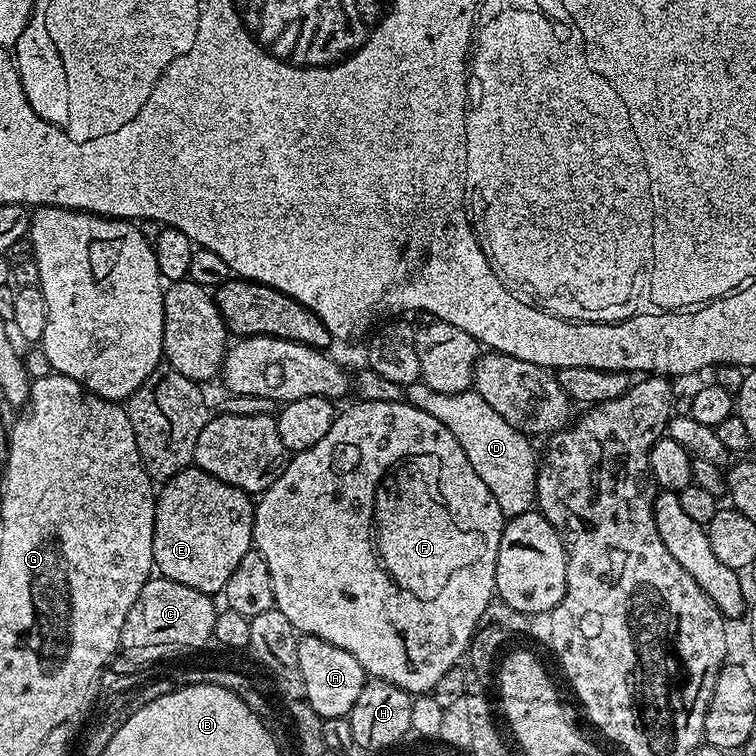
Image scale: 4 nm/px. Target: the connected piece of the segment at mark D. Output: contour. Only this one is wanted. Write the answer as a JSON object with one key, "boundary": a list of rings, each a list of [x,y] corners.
{"boundary":[[[417,382],[407,385],[406,400],[418,410],[426,410],[426,414],[438,418],[438,422],[442,422],[442,426],[446,426],[450,430],[450,434],[454,434],[454,438],[458,438],[458,446],[462,446],[466,458],[470,458],[470,466],[474,466],[474,474],[478,474],[478,478],[482,478],[482,482],[486,482],[486,490],[490,490],[490,494],[494,494],[494,502],[498,502],[498,510],[502,510],[505,518],[533,511],[536,504],[538,452],[532,449],[533,441],[529,437],[514,430],[514,426],[510,426],[510,422],[506,422],[506,418],[502,418],[502,414],[496,413],[474,390],[458,394],[442,394],[442,390],[430,390],[430,386]]]}

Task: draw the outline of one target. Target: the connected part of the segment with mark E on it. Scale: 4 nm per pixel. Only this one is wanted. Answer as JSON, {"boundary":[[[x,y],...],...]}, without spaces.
{"boundary":[[[201,468],[182,469],[174,478],[163,481],[156,498],[152,547],[155,571],[163,579],[190,586],[190,590],[223,593],[238,562],[253,551],[255,517],[256,506],[249,493],[206,474]]]}

